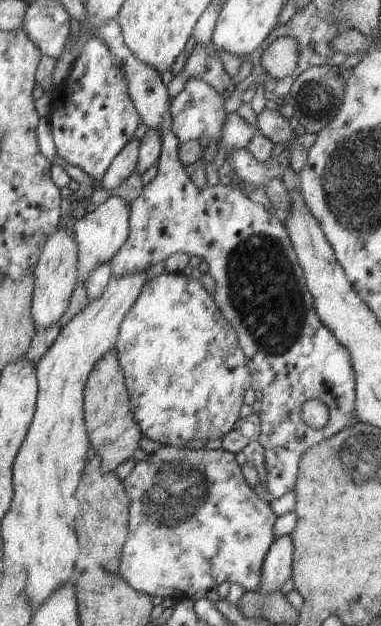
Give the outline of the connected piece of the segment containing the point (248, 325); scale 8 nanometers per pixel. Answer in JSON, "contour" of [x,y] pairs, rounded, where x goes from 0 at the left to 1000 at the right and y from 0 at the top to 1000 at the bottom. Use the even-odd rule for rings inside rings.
{"contour":[[[289,30],[241,50],[286,75],[289,85],[320,107],[336,152],[352,165],[370,196],[386,206],[420,209],[425,219],[425,241],[420,243],[409,283],[381,296],[365,315],[341,321],[339,375],[331,388],[286,417],[291,439],[336,439],[352,433],[386,433],[399,423],[425,420],[449,407],[465,404],[520,407],[549,425],[549,436],[567,452],[567,468],[559,479],[593,513],[614,522],[625,548],[659,599],[659,615],[667,623],[688,628],[682,637],[680,706],[693,716],[701,765],[693,776],[719,796],[740,794],[774,781],[782,748],[793,727],[814,717],[866,701],[898,684],[924,677],[932,666],[929,644],[934,641],[934,604],[919,564],[898,554],[898,548],[871,535],[871,530],[840,513],[824,497],[824,479],[808,465],[803,447],[785,425],[777,403],[761,379],[751,372],[751,361],[706,337],[690,326],[656,318],[648,308],[609,294],[570,294],[522,304],[486,275],[486,267],[470,256],[470,222],[451,212],[451,187],[446,187],[446,155],[438,137],[425,133],[420,118],[383,104],[352,88],[325,65],[323,50],[310,32]],[[803,641],[845,641],[861,650],[861,676],[845,685],[827,687],[793,673],[793,647]]]}

